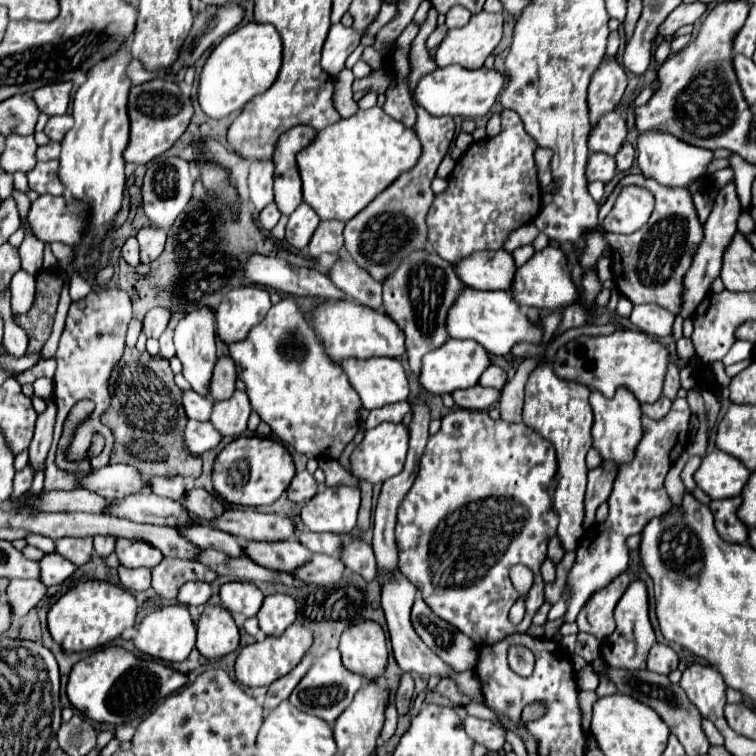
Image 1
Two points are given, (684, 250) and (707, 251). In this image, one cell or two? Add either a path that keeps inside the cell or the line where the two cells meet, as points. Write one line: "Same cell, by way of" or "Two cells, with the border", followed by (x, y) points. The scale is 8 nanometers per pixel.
Two cells, with the border (679, 315), (683, 277), (685, 277), (686, 272), (690, 269), (694, 254), (696, 254), (700, 242), (704, 239), (703, 225)

